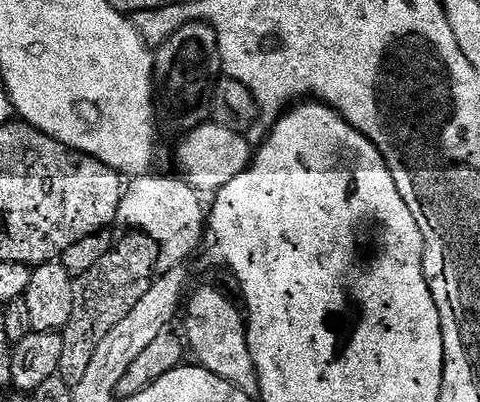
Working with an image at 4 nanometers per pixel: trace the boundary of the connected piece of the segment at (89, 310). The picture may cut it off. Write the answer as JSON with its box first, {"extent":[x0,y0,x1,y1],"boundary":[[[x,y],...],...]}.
{"extent":[58,231,160,386],"boundary":[[[135,231],[125,232],[125,237],[117,240],[86,271],[86,275],[75,278],[74,311],[70,315],[70,323],[63,329],[64,342],[62,343],[62,363],[58,376],[68,385],[74,386],[86,376],[90,367],[90,359],[94,359],[94,351],[98,351],[98,343],[134,311],[134,306],[146,291],[150,291],[152,282],[158,273],[158,260],[160,252],[155,243],[144,233]]]}

